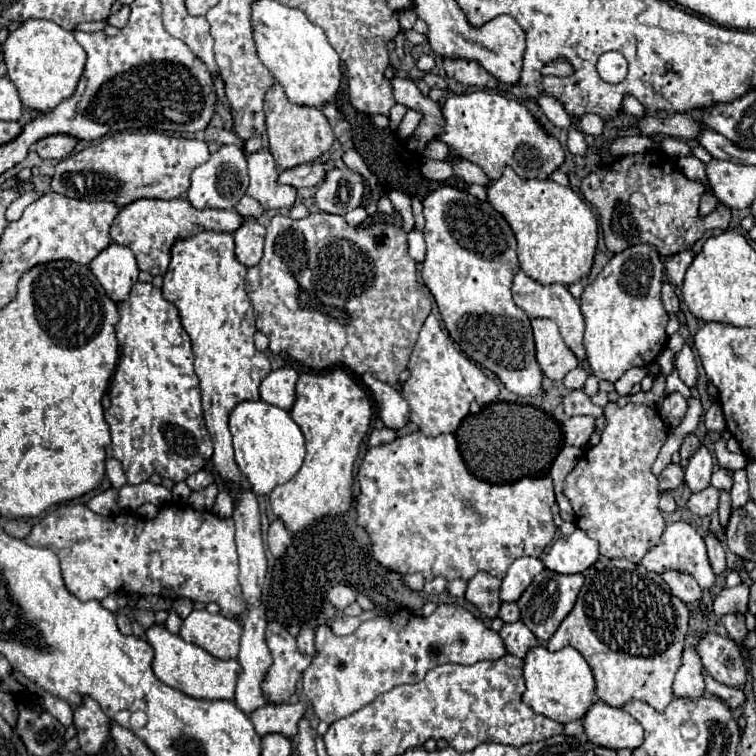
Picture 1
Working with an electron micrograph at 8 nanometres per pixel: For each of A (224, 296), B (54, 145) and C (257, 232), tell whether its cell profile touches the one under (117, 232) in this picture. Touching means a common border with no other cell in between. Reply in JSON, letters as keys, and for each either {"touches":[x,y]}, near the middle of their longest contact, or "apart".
{"A":{"touches":[189,237]},"B":"apart","C":{"touches":[238,226]}}

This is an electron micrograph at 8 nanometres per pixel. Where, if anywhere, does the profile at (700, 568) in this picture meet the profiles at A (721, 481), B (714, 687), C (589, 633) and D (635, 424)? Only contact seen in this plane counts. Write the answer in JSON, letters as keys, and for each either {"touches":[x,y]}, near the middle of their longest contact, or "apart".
{"A":"apart","B":"apart","C":{"touches":[649,569]},"D":{"touches":[655,545]}}

